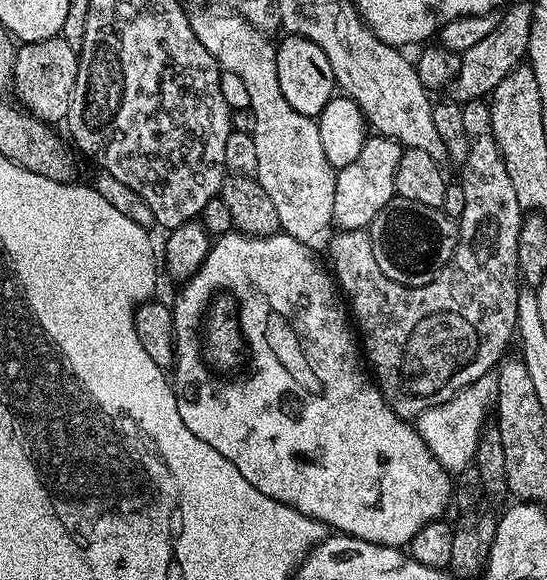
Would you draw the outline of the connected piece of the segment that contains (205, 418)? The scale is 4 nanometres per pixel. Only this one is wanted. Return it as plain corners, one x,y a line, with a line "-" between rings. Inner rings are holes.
229,230
222,240
212,241
200,270
180,285
181,293
178,294
177,301
172,301
171,304
174,359
171,383
177,399
179,418
183,418
183,426
187,426
187,430
203,438
203,442
215,446
215,450
219,450
219,454
223,454
223,458
227,458
227,462
231,462
231,466
235,466
235,470
239,470
239,474
243,474
243,478
247,478
255,490
263,490
267,498
275,498
321,521
326,529
334,533
354,536
388,548
401,548
408,545
415,534
419,534
424,524
440,520
446,515
445,507
450,507
455,484
450,473
431,454
416,427
406,417
397,416
395,410
391,410
374,377
367,374
363,352
350,313
343,303
342,293
331,279
330,269
313,257
313,251
310,245
284,234
245,236
242,232

